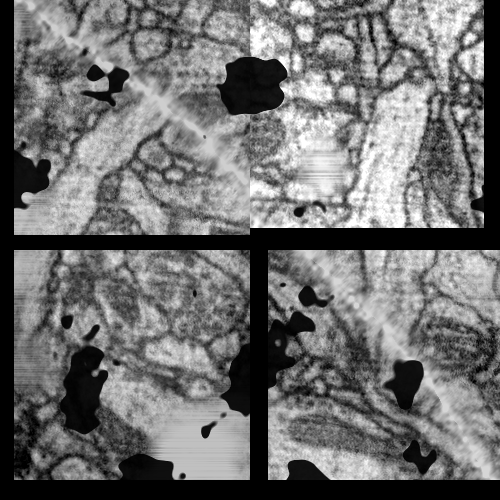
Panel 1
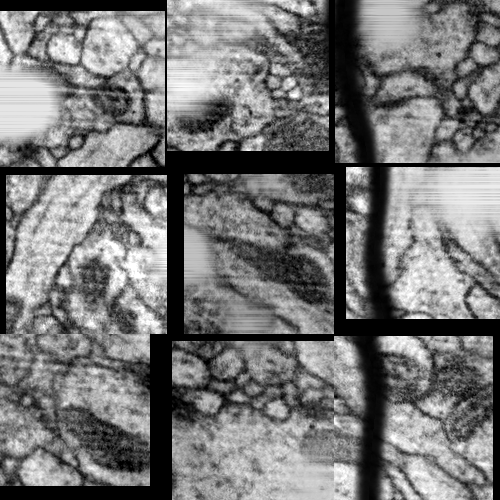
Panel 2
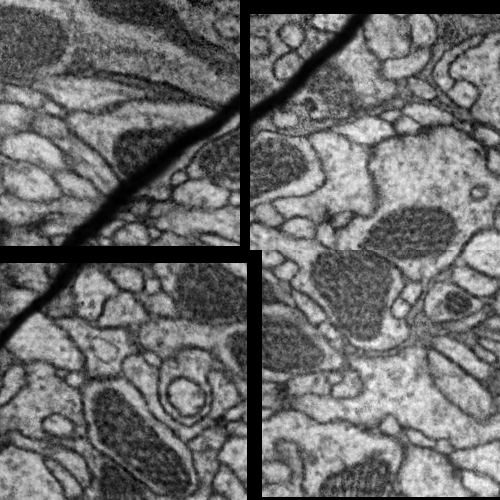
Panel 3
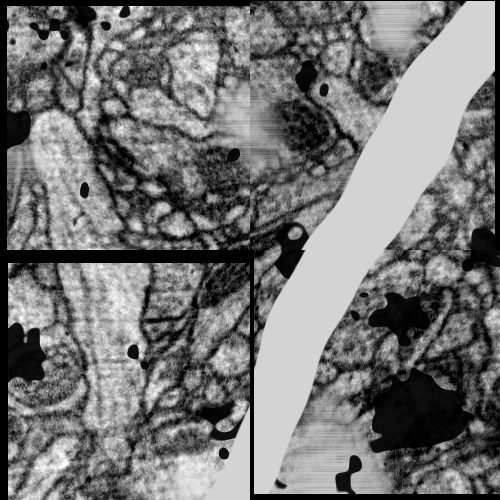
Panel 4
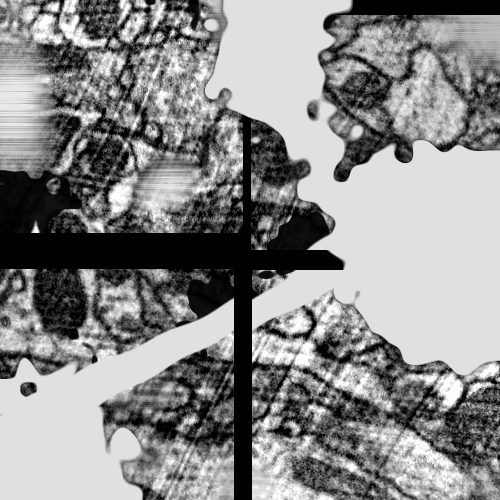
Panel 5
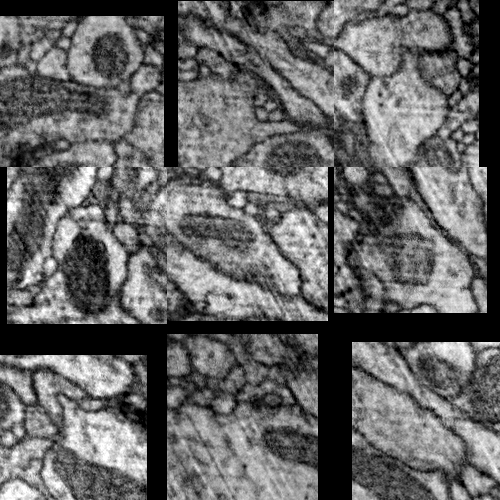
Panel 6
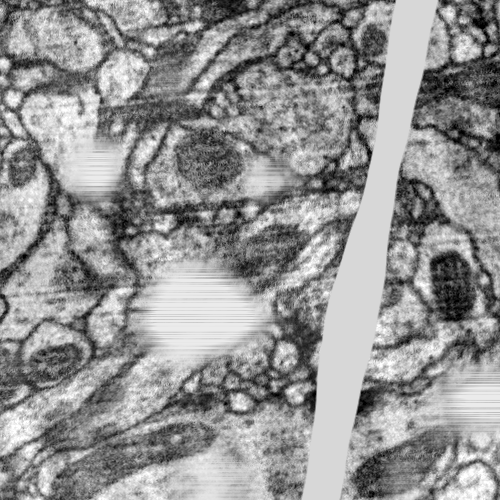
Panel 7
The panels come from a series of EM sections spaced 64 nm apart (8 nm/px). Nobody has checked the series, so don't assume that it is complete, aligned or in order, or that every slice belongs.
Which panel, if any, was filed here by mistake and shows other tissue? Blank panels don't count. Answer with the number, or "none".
3

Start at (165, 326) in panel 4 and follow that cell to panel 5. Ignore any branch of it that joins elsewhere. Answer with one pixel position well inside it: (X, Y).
(376, 358)

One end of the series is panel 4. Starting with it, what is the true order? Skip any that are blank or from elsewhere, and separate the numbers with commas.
4, 1, 2, 7, 6, 5

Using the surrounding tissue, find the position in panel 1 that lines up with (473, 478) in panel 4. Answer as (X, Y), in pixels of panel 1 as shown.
(53, 468)

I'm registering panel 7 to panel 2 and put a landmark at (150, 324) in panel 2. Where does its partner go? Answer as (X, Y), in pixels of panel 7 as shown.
(397, 323)

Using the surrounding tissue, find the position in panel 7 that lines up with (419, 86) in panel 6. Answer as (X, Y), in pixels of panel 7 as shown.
(45, 84)

